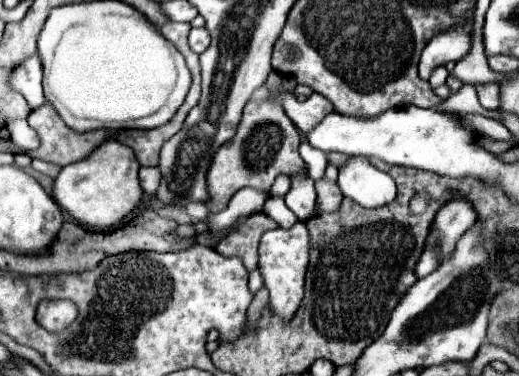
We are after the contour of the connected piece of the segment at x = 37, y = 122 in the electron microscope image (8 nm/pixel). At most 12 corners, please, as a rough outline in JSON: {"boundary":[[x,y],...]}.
{"boundary":[[50,103],[28,125],[40,147],[28,151],[60,167],[82,161],[114,131],[74,133]]}

